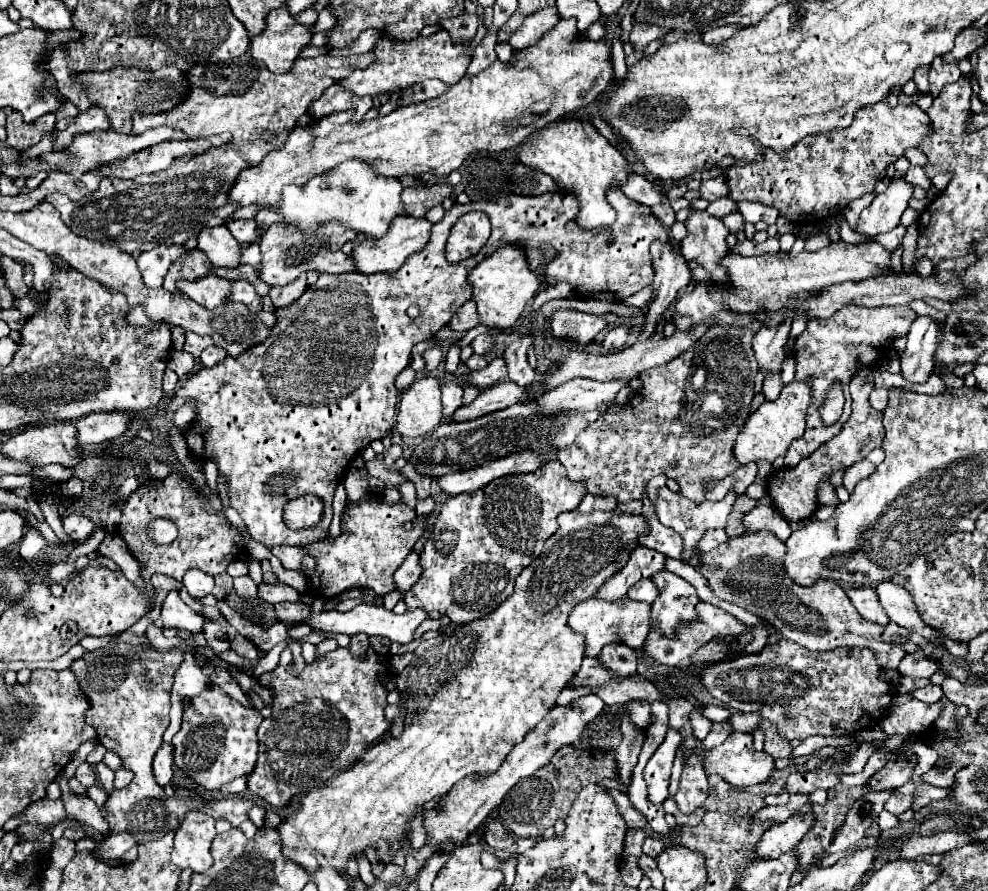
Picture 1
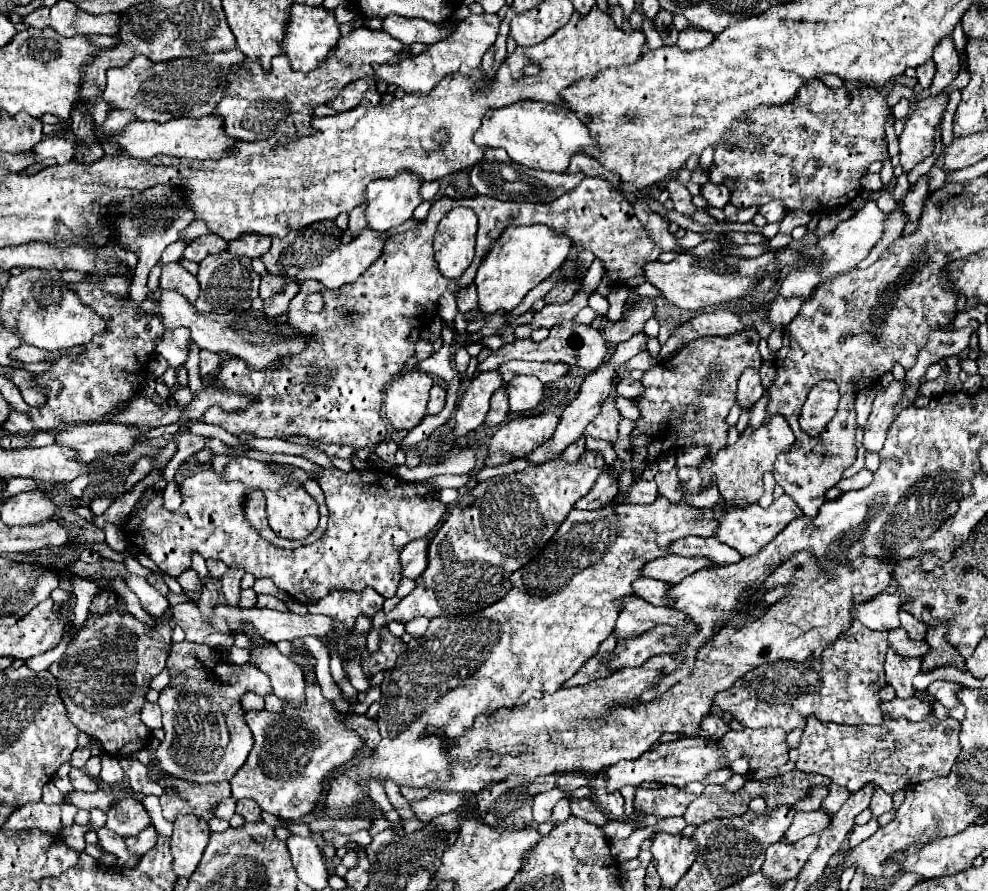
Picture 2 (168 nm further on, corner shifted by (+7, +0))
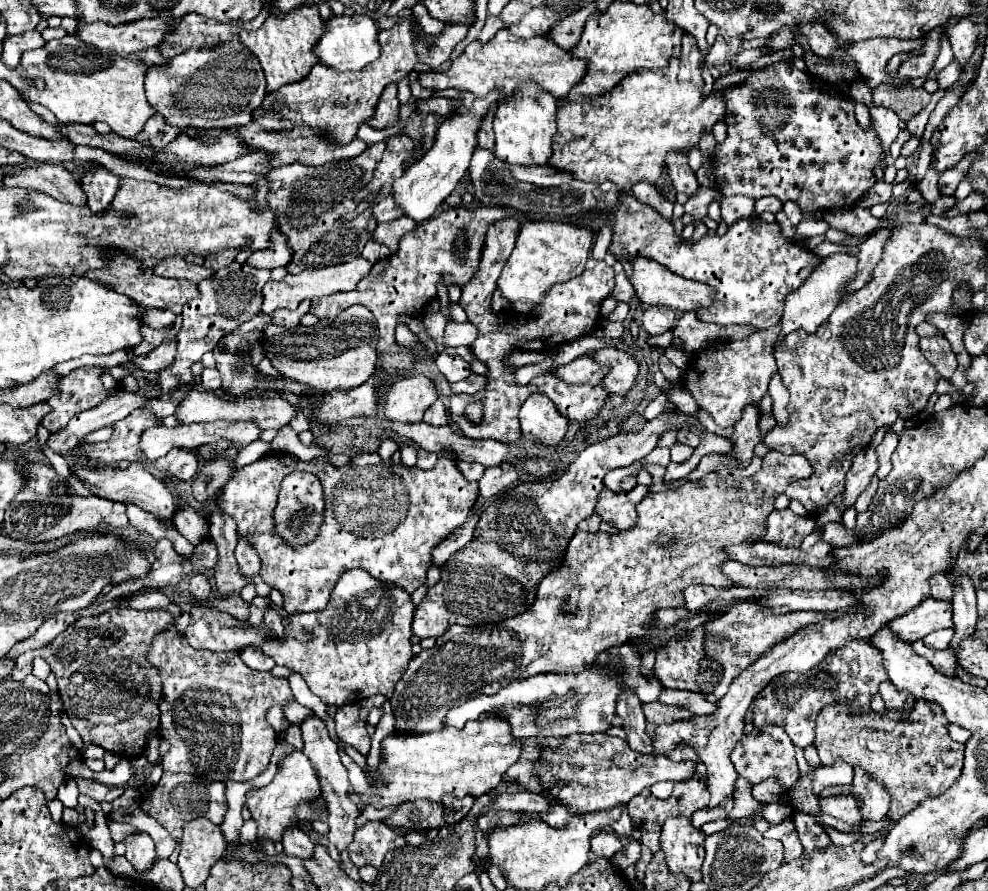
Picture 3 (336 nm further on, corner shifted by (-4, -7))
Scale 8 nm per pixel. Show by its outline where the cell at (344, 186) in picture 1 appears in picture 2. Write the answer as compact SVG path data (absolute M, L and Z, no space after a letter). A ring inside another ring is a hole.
M397 175L395 179L377 179L371 181L365 189L365 219L369 229L389 231L391 227L403 225L413 217L415 207L423 201L419 197L419 187L423 179L415 179L415 175Z

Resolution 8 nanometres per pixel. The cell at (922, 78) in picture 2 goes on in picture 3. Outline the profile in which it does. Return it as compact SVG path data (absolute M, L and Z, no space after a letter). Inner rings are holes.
M952 60L944 70L938 72L936 80L938 80L938 84L940 84L942 90L948 90L950 86L954 86L954 84L960 80L960 74L962 74L962 72L964 72L964 68L962 68L956 60Z

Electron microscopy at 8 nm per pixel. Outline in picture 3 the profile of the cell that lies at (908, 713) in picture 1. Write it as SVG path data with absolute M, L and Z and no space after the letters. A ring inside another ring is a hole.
M884 682L880 686L880 696L884 698L884 704L888 710L900 710L904 714L910 714L912 706L914 706L914 698L908 692L900 692L894 688L892 682Z

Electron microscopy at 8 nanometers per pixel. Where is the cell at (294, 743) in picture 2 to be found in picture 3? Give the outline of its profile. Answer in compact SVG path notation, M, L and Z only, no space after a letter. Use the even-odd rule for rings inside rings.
M294 750L280 764L278 774L274 776L274 780L268 786L264 786L260 790L252 790L248 794L246 806L248 806L248 810L252 810L252 820L258 824L256 838L280 842L282 830L298 826L298 820L296 820L298 802L308 802L308 800L320 800L318 776L314 776L314 768L310 766L310 760L300 750Z

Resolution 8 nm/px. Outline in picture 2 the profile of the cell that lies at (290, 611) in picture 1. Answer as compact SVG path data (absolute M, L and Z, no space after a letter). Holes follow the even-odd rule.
M259 595L257 597L257 607L267 607L267 609L279 609L279 611L287 611L287 605L279 599L275 599L273 595Z

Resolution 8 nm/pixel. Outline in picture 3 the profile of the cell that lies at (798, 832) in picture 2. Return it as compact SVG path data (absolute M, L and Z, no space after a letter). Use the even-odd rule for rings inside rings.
M850 792L850 794L836 794L836 796L828 796L828 798L820 798L818 806L822 812L848 822L848 824L858 824L862 820L860 814L860 802L858 798Z

